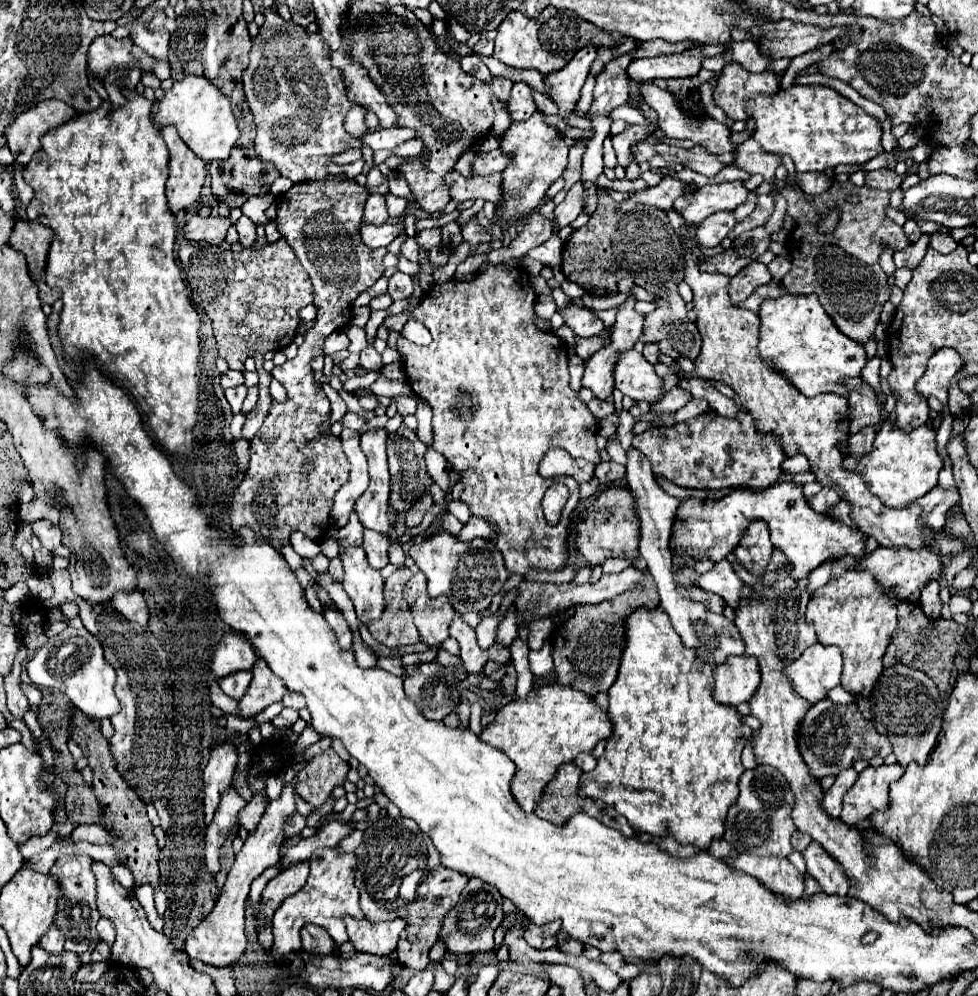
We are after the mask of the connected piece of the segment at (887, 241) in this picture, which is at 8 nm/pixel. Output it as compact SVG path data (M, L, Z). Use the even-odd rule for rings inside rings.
M834 181L832 187L820 195L806 195L798 185L772 189L770 195L772 199L782 195L788 201L788 215L796 221L796 227L788 237L792 269L784 275L782 285L792 295L816 293L838 329L864 345L874 335L882 305L890 299L888 277L880 267L880 255L884 249L902 251L910 245L904 229L886 217L890 191L856 187L850 181ZM850 195L858 195L862 201L858 205L848 203ZM832 205L838 205L842 211L840 223L834 233L822 235L816 231L816 221L820 213Z

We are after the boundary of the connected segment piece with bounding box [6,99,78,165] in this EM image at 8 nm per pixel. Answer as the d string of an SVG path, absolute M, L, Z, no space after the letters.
M46 99L44 103L22 111L12 127L6 129L6 141L12 155L16 157L16 163L28 165L32 155L40 151L40 137L46 135L48 129L54 129L76 115L78 111L60 99Z

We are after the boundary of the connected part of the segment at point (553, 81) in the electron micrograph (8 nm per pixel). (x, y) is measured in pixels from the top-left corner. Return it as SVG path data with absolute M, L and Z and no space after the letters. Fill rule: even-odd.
M590 43L588 47L580 49L564 69L554 71L546 77L546 85L550 87L554 103L560 107L562 119L566 119L566 115L574 111L580 99L580 89L588 77L588 69L596 59L596 55L598 55L598 45Z

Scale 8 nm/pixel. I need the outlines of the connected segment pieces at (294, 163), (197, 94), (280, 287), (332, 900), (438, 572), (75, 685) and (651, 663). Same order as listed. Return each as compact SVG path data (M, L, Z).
M292 25L288 29L262 27L252 39L250 65L246 67L242 79L246 101L254 113L258 131L254 141L256 153L264 161L272 163L280 175L288 177L290 181L324 181L328 179L328 165L332 163L334 155L352 147L362 147L362 141L344 129L344 117L355 104L346 95L346 83L342 75L330 63L330 51L320 33L308 33L300 25Z
M188 75L186 79L176 81L172 89L166 91L166 97L160 101L156 121L160 125L176 125L182 141L206 163L214 159L228 159L234 143L240 137L240 129L230 101L216 85L208 83L208 79L204 77Z
M284 239L258 253L250 249L234 253L208 243L182 241L178 257L184 265L192 301L210 317L218 353L228 361L230 369L244 371L246 357L292 343L300 325L298 313L312 303L314 289L294 249Z
M338 849L314 851L310 859L310 875L308 875L306 885L296 895L290 895L288 899L284 899L284 903L280 903L280 907L276 909L276 915L272 917L274 959L282 955L288 957L292 971L296 971L302 965L300 957L296 957L296 951L300 951L300 929L304 923L314 923L314 925L324 927L336 943L348 941L344 917L350 915L350 917L360 919L364 915L360 911L358 895L360 891L356 887L356 855L340 853Z
M448 531L434 533L422 539L422 543L412 545L410 557L426 575L428 593L432 597L448 593L454 609L460 613L486 611L492 597L504 587L508 579L508 571L504 571L504 557L500 555L500 551L496 551L496 557L490 549L478 549L476 553L472 553L468 543L458 541L458 537L452 537Z
M68 627L56 637L48 639L48 643L36 653L36 657L28 663L26 669L34 685L60 689L62 693L68 695L68 699L76 709L80 709L94 721L108 719L116 711L120 711L120 701L114 695L116 673L106 663L102 645L84 627L82 629Z
M638 607L636 611L632 611L630 615L624 617L624 629L626 629L624 631L624 655L620 659L620 671L618 671L616 683L608 689L608 699L610 699L608 719L612 723L614 735L610 735L610 739L606 741L606 751L598 759L596 769L592 769L590 773L582 773L580 795L602 799L606 805L610 805L620 815L624 815L628 819L628 823L636 829L636 833L650 833L654 837L662 837L666 831L670 831L682 845L692 843L692 845L706 851L710 841L714 837L722 837L722 833L724 833L724 819L726 819L728 807L736 801L738 777L744 773L744 765L740 763L740 753L742 753L752 729L742 721L742 715L736 711L736 707L720 707L720 703L714 701L710 685L706 685L706 683L698 685L698 679L702 677L702 665L696 659L696 651L692 651L690 647L684 647L680 635L670 625L670 619L662 607L654 607L654 609Z

